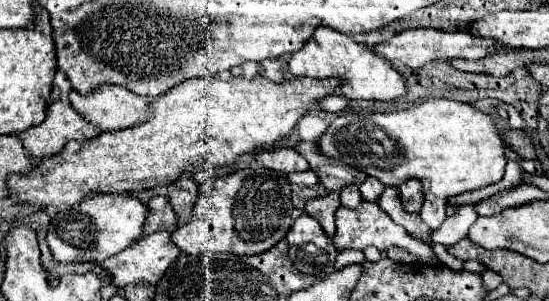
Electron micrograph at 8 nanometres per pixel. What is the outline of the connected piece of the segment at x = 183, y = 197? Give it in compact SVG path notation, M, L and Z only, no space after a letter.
M181 176L177 182L173 182L169 186L169 202L173 204L175 212L179 214L177 228L191 220L197 196L199 196L199 188L189 176Z

